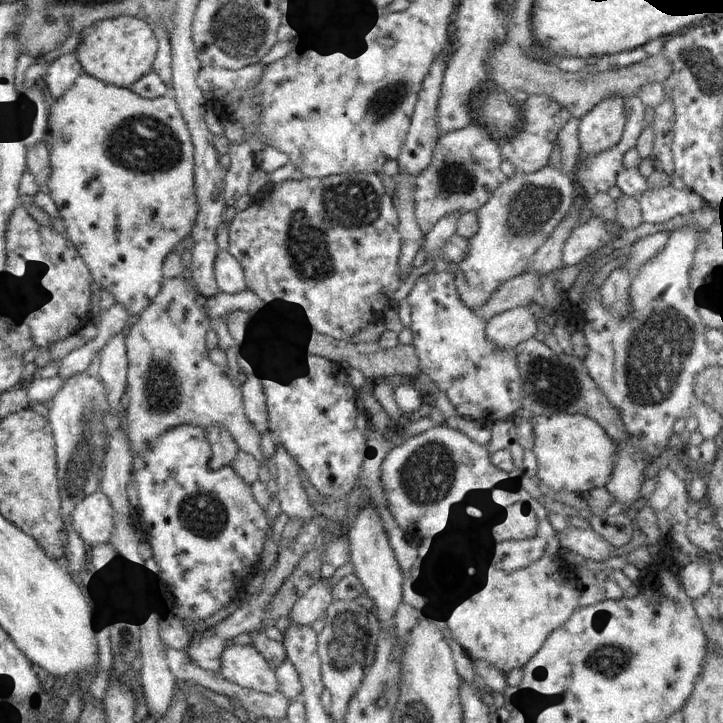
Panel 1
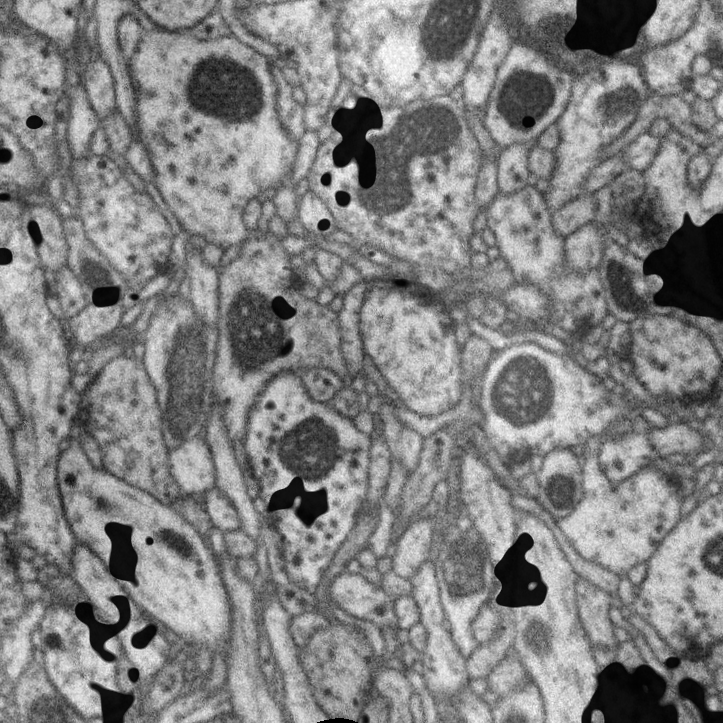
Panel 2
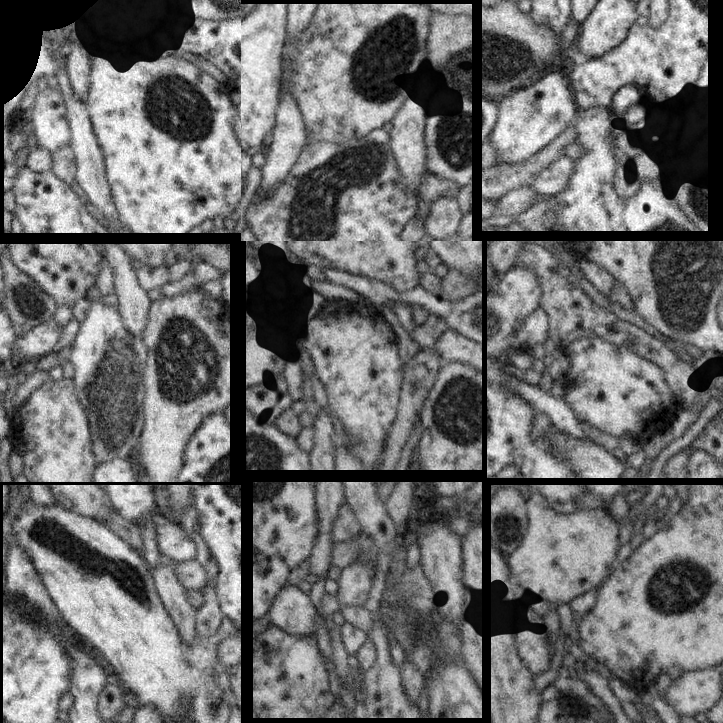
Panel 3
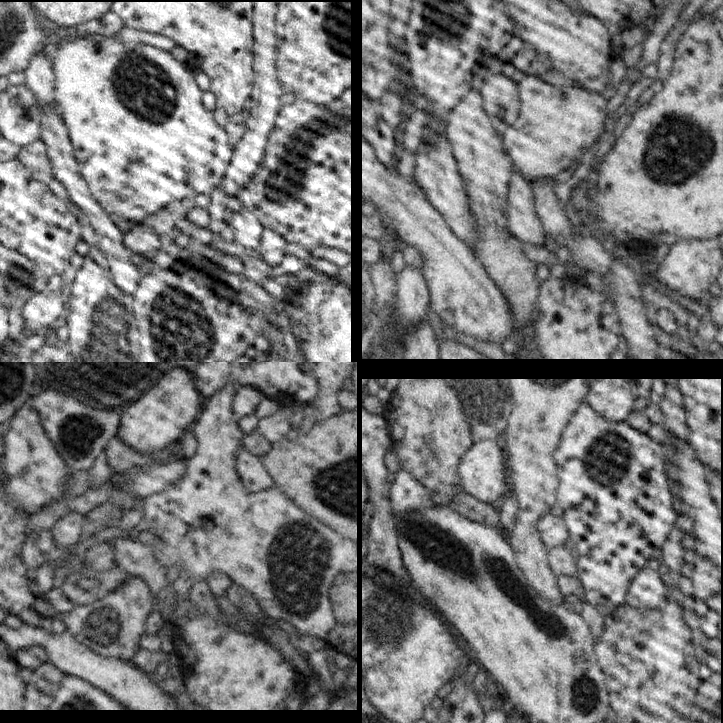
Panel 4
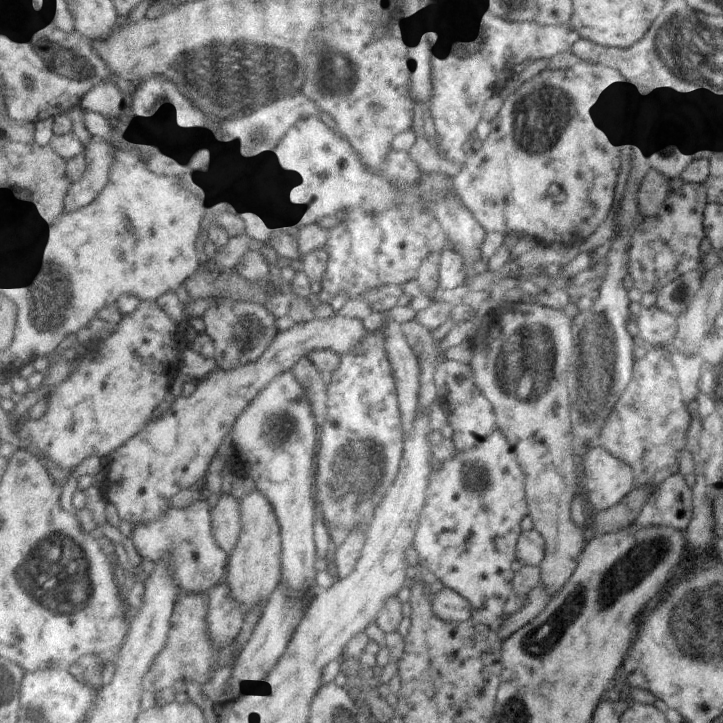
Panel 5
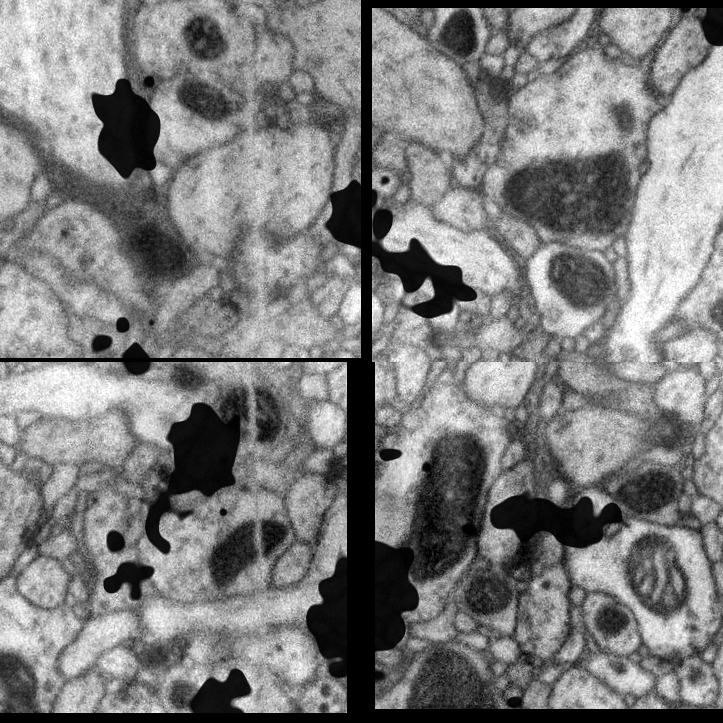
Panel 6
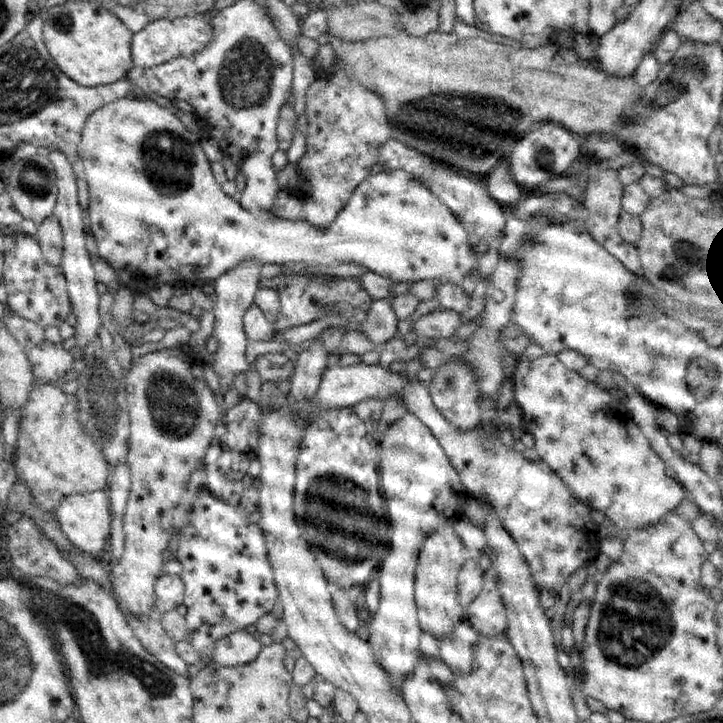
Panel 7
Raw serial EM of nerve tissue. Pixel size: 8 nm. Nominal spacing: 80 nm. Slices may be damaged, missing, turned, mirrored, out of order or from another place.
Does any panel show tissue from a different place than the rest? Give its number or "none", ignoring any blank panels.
6

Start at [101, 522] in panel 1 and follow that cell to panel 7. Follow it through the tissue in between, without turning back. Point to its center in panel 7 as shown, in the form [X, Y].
[85, 518]

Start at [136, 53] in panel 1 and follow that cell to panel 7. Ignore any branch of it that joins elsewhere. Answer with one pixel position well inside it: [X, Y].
[85, 40]

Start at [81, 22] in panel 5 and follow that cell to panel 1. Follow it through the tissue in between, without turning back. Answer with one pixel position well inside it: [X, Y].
[602, 128]

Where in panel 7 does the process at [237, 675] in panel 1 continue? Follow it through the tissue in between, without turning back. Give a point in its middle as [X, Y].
[238, 649]

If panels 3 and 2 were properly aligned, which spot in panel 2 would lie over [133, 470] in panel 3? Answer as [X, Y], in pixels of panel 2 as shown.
[205, 442]

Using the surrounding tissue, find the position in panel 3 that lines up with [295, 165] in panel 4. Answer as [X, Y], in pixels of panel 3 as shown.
[312, 207]

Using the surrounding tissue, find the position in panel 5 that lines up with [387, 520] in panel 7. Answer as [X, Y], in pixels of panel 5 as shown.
[311, 472]

